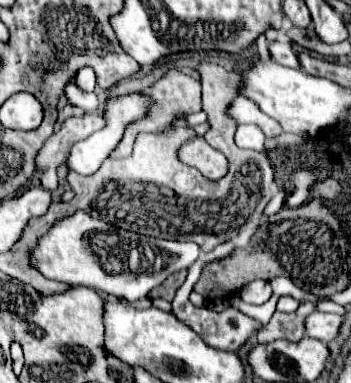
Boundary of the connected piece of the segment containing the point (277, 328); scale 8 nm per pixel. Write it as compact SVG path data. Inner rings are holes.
M303 301L295 313L279 313L271 317L271 321L257 333L259 343L273 343L277 339L299 341L305 337L305 317L317 311L317 301Z

